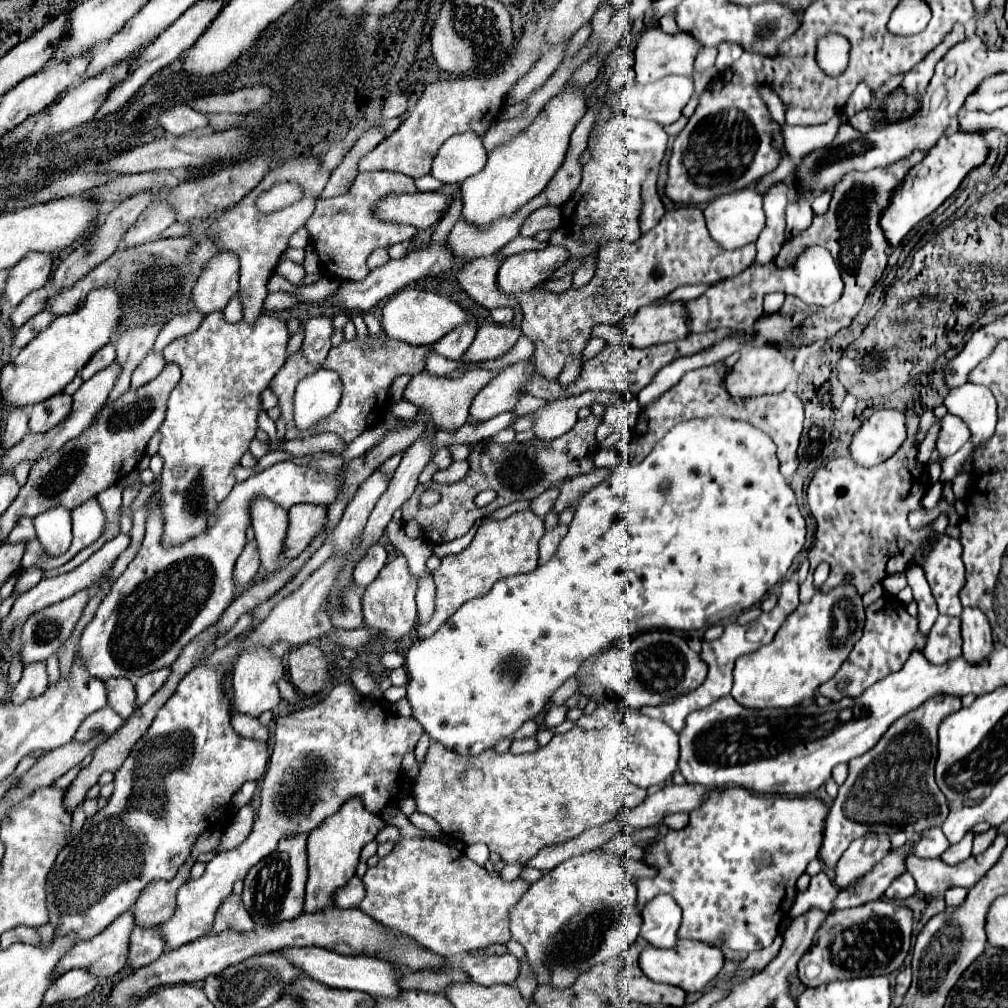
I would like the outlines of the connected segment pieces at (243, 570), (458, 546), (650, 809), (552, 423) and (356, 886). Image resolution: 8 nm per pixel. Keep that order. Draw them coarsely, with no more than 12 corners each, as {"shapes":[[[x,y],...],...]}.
{"shapes":[[[257,543],[245,545],[235,563],[237,587],[249,585],[259,569]],[[479,523],[461,539],[435,545],[433,553],[439,557],[461,553],[471,543]],[[667,781],[637,807],[615,819],[625,833],[661,823],[669,813],[689,813],[711,789]],[[586,391],[535,411],[535,437],[557,439],[577,423],[577,411],[609,405],[613,394]],[[351,877],[333,893],[333,905],[357,907],[365,897],[363,881]]]}

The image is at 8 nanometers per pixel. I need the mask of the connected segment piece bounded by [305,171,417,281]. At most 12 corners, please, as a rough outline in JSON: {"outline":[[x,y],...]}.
{"outline":[[365,171],[345,195],[317,199],[305,227],[321,267],[365,279],[375,249],[409,241],[411,225],[373,215],[411,177]]}

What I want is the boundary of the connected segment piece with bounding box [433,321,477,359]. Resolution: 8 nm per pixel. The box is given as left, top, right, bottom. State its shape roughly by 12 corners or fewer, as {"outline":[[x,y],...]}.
{"outline":[[477,323],[459,325],[433,351],[459,359],[473,343]]}

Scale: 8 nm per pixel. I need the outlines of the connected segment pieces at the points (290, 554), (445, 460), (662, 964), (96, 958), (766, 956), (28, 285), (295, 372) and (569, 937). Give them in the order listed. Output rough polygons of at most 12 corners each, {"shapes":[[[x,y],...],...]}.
{"shapes":[[[327,505],[289,509],[285,559],[325,529]],[[445,447],[435,453],[437,469],[447,469],[453,463]],[[701,941],[647,945],[639,959],[653,981],[705,989],[725,957]],[[133,913],[77,943],[53,971],[107,979],[127,963]],[[783,937],[773,941],[763,951],[751,955],[741,963],[741,969],[755,969],[767,965],[777,957]],[[29,253],[9,271],[5,295],[17,307],[49,281],[53,257]],[[301,351],[287,359],[271,381],[285,439],[303,439],[293,423],[293,391],[315,373]],[[587,851],[509,911],[563,989],[637,939],[621,857]]]}

